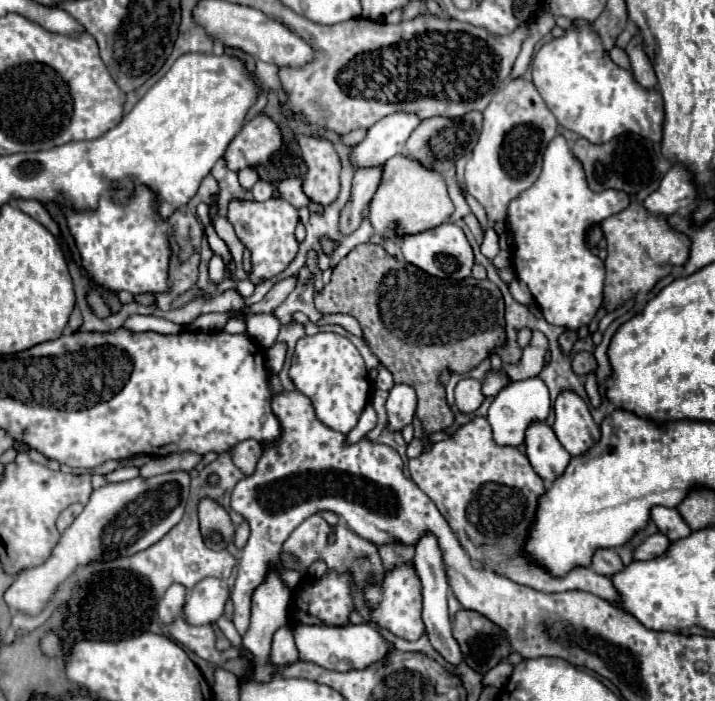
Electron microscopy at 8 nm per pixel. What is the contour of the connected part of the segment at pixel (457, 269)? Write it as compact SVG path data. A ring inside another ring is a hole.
M446 221L434 229L414 233L414 235L398 233L398 235L394 235L394 243L408 263L412 263L412 265L420 267L422 271L426 271L434 277L440 277L440 279L448 279L448 277L466 279L474 265L474 253L472 253L472 247L470 247L464 231L450 221Z

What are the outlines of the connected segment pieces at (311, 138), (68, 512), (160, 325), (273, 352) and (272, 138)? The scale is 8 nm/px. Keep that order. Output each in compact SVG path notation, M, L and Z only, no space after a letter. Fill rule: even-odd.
M298 135L306 173L302 175L302 191L308 199L328 207L340 193L340 157L334 145L320 135Z
M72 505L72 507L68 507L68 509L64 509L64 511L60 513L60 517L58 517L58 529L60 529L60 531L64 531L66 527L72 525L72 521L76 519L78 509L80 509L78 505Z
M133 315L124 323L124 328L132 332L153 331L160 334L175 335L183 331L183 325L152 315Z
M276 341L276 343L266 351L266 364L271 372L278 374L282 370L286 353L287 345L286 343L282 343L282 341Z
M256 115L248 121L242 131L232 139L224 153L226 167L240 171L254 165L270 165L274 155L282 147L282 133L268 115Z

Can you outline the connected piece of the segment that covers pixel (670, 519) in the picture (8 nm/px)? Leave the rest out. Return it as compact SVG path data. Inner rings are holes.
M654 507L652 509L652 521L658 525L660 533L664 533L670 541L688 537L692 533L692 529L686 525L686 521L682 521L682 515L676 509Z

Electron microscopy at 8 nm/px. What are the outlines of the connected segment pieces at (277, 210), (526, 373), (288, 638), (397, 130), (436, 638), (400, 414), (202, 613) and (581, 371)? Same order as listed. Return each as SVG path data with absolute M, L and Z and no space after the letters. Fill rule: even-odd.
M268 199L264 203L258 201L232 201L228 209L228 219L236 229L236 235L252 251L252 275L254 283L262 279L270 279L284 271L288 263L298 253L298 243L294 239L294 229L298 225L298 211L282 199Z
M532 331L532 339L528 347L522 349L522 359L518 363L504 363L502 369L514 379L536 377L544 367L544 355L548 351L548 339L540 331Z
M280 628L273 635L270 659L277 666L296 663L299 660L299 652L290 628Z
M392 113L380 119L370 127L366 139L354 149L352 163L356 167L372 167L404 153L404 143L418 125L420 119L414 113Z
M424 533L416 543L416 557L414 557L416 571L422 581L422 595L424 595L424 611L422 619L426 625L426 635L430 637L432 647L452 665L458 665L462 661L462 653L458 647L458 641L452 637L450 629L450 617L448 617L448 605L446 605L446 593L448 593L448 579L446 579L446 567L442 559L442 551L438 545L438 539L432 533Z
M394 385L386 403L386 411L388 411L388 427L392 431L402 431L414 419L416 391L410 385Z
M202 579L188 595L188 601L184 605L184 619L190 625L216 623L224 613L228 597L230 589L222 583L222 579Z
M588 351L576 353L576 355L572 357L572 369L574 369L576 375L586 377L586 373L590 373L590 371L596 369L596 359L594 359L594 355L588 353Z

